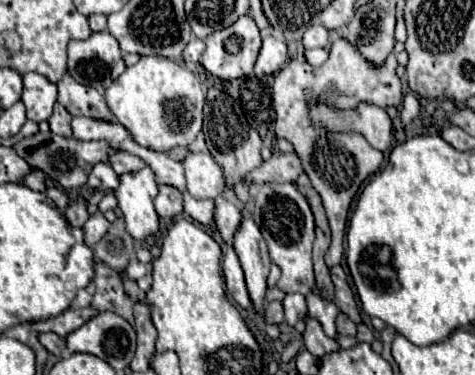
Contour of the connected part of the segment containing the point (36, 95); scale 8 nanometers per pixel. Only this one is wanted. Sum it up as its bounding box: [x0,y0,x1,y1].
[21,72,57,122]

